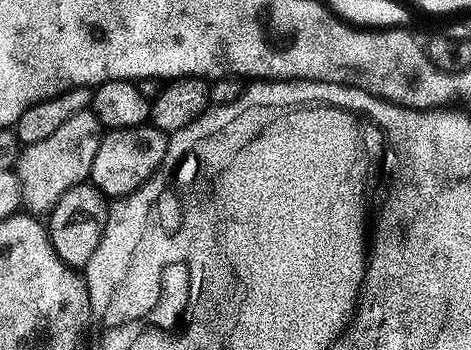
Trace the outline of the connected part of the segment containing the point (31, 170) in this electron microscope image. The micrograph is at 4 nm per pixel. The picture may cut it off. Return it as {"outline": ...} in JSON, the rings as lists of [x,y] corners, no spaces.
{"outline":[[[90,109],[74,113],[50,137],[34,141],[21,150],[18,174],[24,186],[24,207],[29,212],[47,213],[52,206],[74,185],[85,182],[91,176],[94,156],[98,153],[102,128],[98,117]]]}

